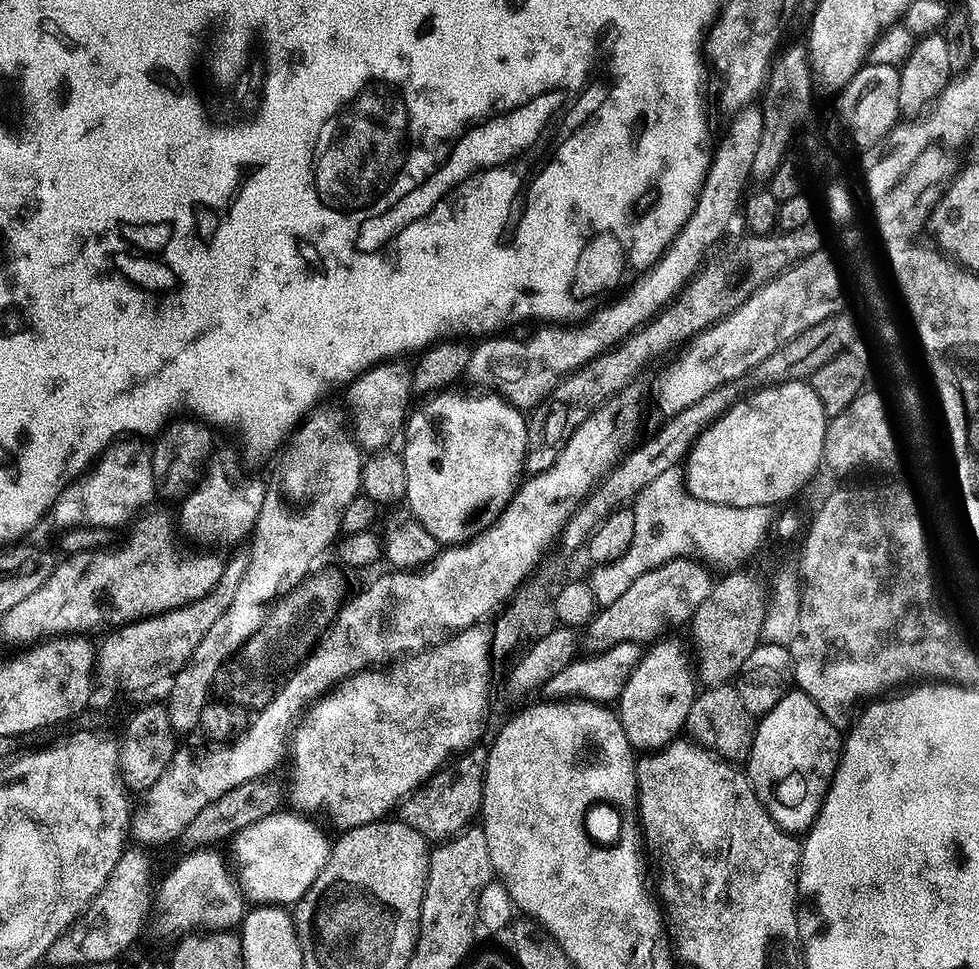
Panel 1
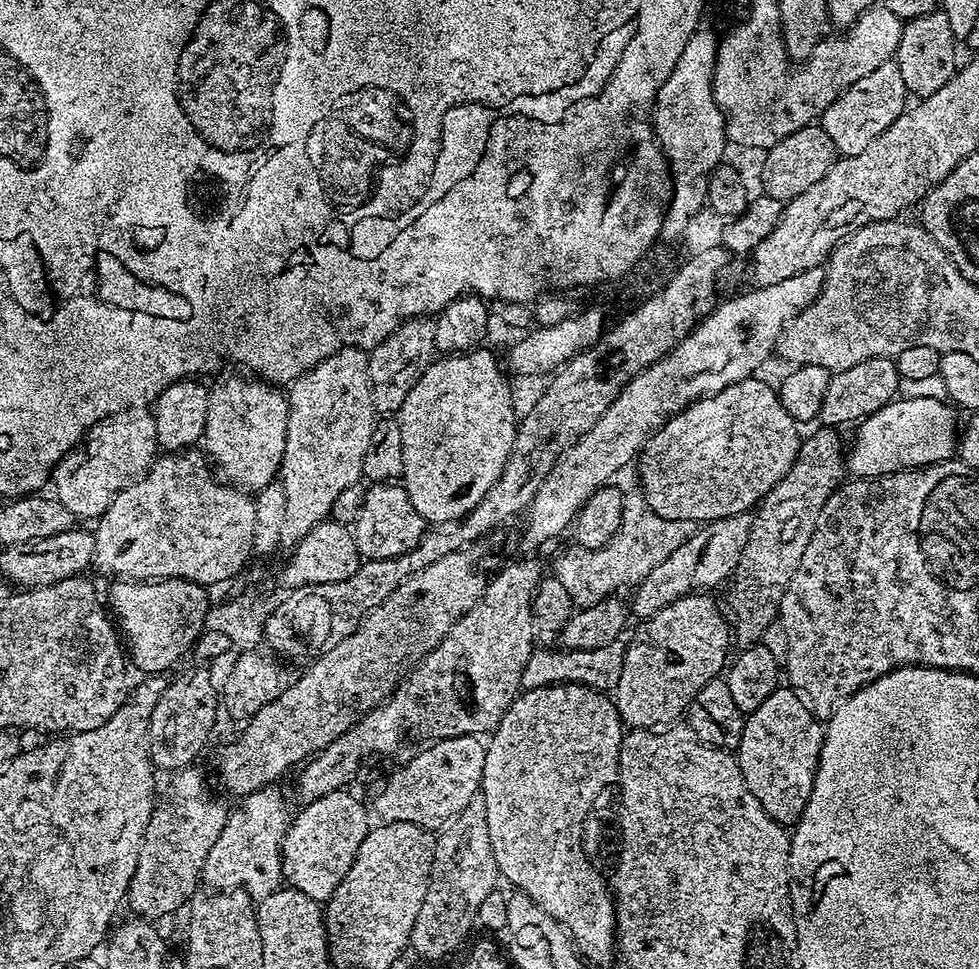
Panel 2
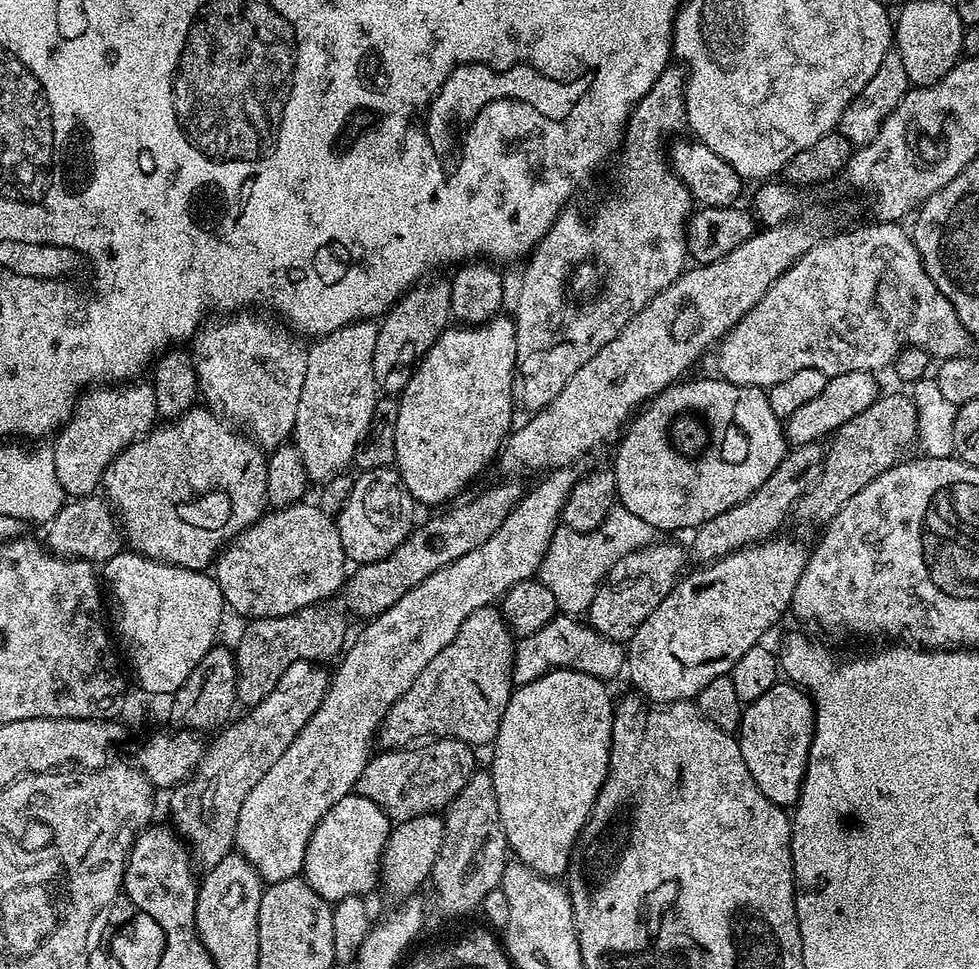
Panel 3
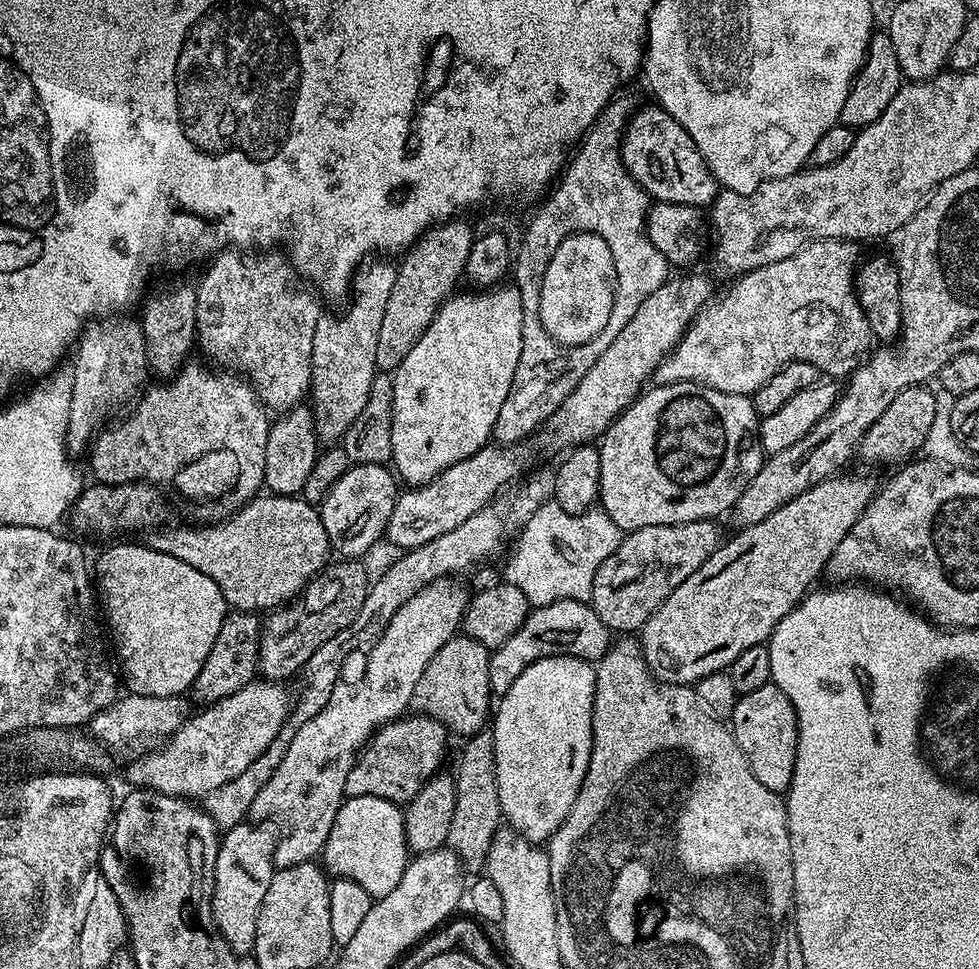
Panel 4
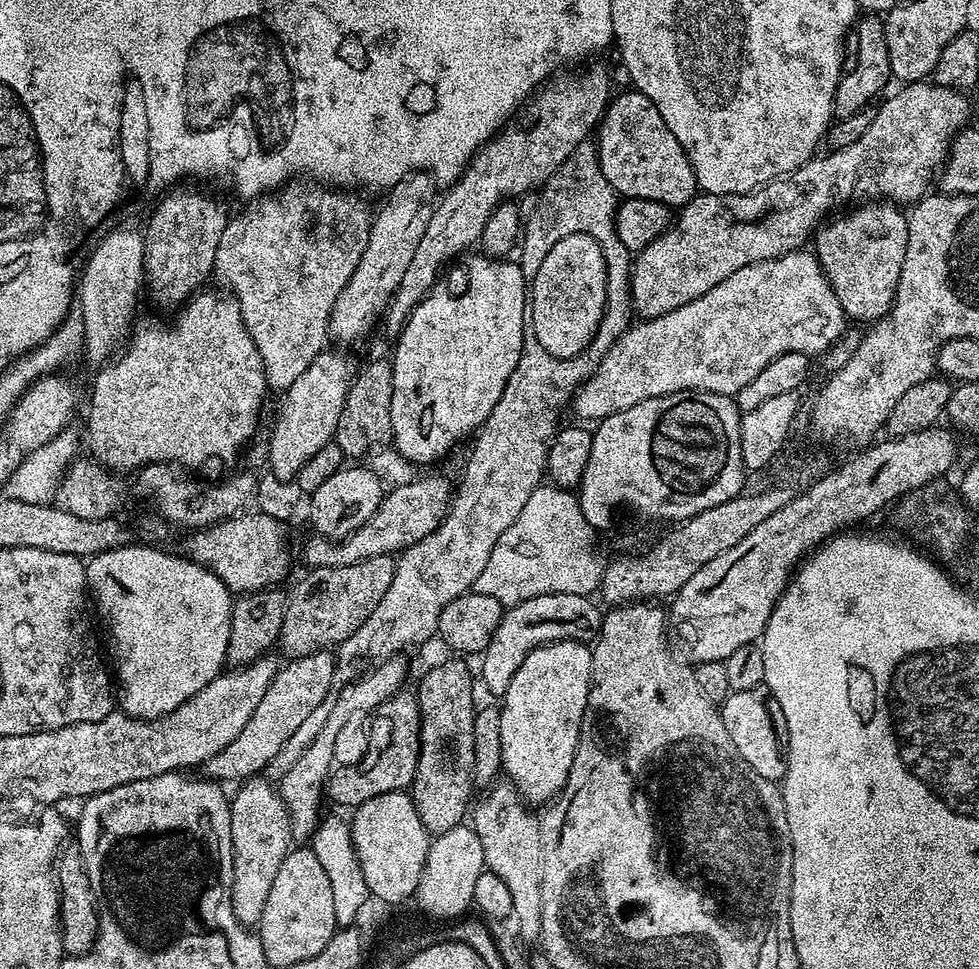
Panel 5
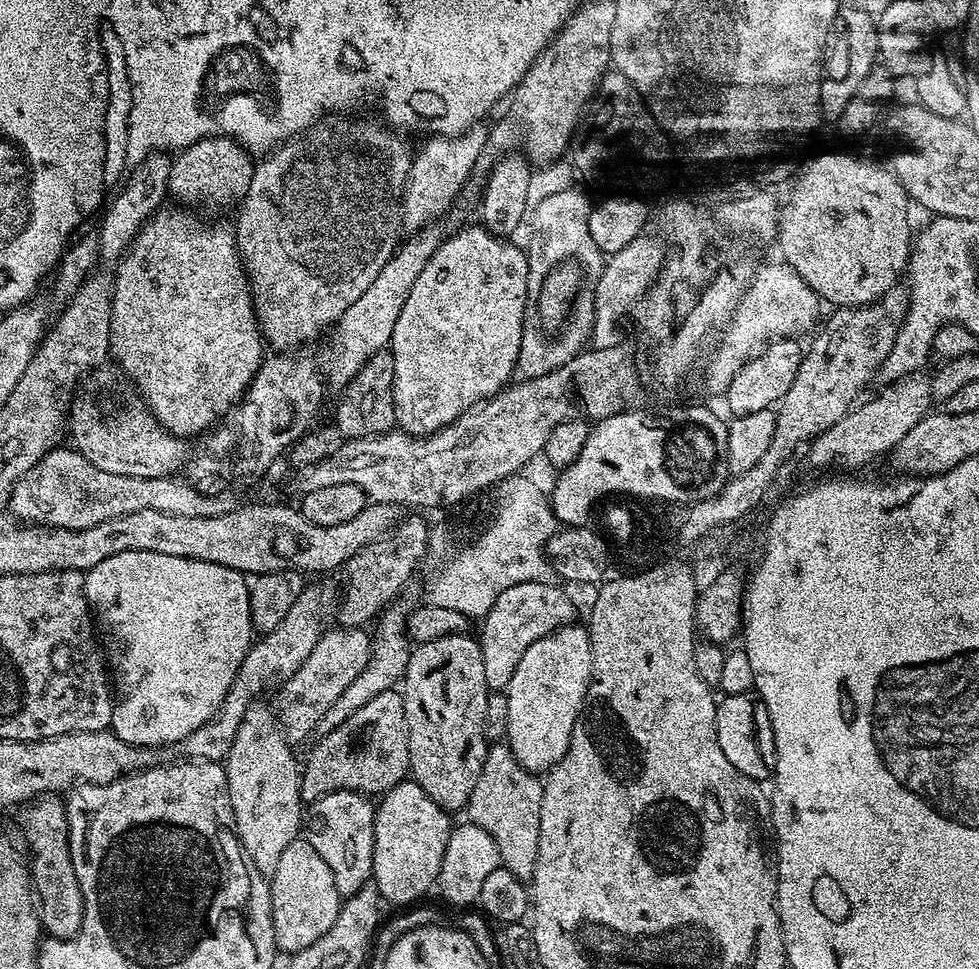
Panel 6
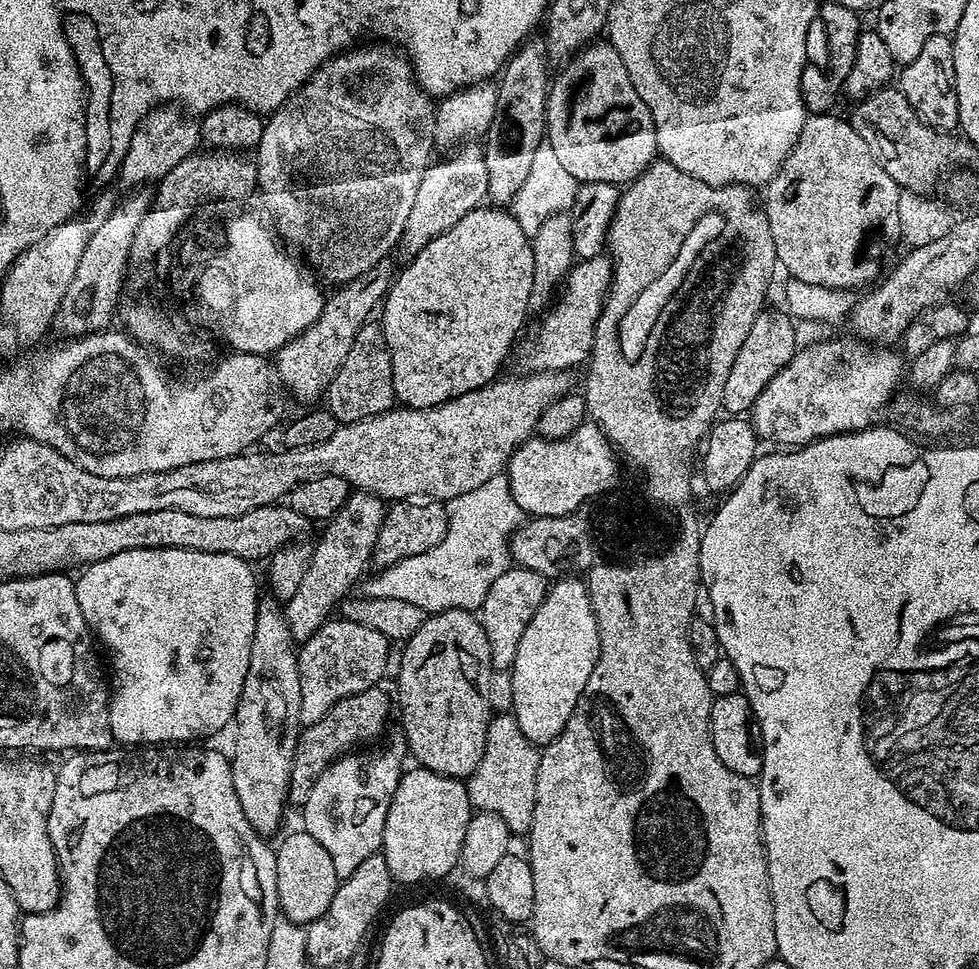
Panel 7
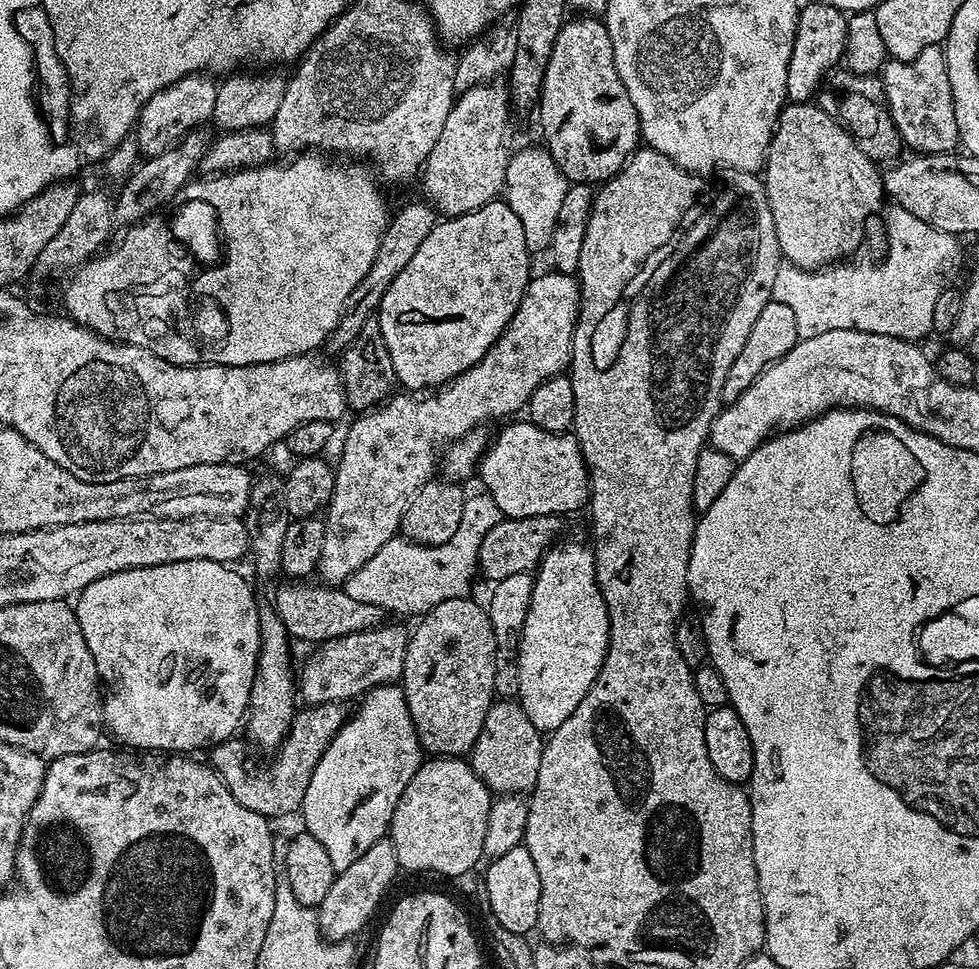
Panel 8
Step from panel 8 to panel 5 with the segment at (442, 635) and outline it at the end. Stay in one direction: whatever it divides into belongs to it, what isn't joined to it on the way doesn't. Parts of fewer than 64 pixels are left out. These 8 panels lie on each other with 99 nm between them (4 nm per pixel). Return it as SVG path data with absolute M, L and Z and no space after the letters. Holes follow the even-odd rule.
M452 659L456 660L430 669L416 686L420 710L420 757L416 776L410 785L410 795L422 818L422 826L426 826L433 837L465 823L474 800L472 771L474 722L478 711L474 706L476 684L473 671L471 674L460 661L463 659Z

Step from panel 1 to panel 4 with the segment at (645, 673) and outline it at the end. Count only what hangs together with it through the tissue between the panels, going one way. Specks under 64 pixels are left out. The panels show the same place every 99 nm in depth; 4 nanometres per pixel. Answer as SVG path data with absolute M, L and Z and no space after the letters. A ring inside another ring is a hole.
M844 475L831 476L829 480L824 480L810 490L798 494L798 498L794 498L786 506L774 510L774 514L770 514L770 518L762 518L762 522L741 527L737 536L732 536L729 540L727 537L716 552L710 554L710 558L706 558L706 562L702 562L702 566L698 566L698 570L694 570L694 574L690 574L690 578L686 578L686 582L682 582L682 586L678 586L678 590L674 590L674 594L670 594L666 598L666 602L662 602L662 606L658 606L656 613L644 623L643 628L638 632L640 646L644 650L644 660L651 668L653 676L669 684L692 686L696 681L706 678L706 674L714 674L731 668L734 658L738 658L738 654L742 654L742 650L750 650L750 646L758 646L767 641L768 637L772 635L772 631L778 626L778 622L782 622L782 618L786 618L786 614L790 614L790 610L794 610L796 605L808 595L810 589L815 585L812 583L819 576L825 575L830 562L830 554L834 554L834 550L838 550L838 542L842 542L842 538L846 538L850 526L854 526L854 522L858 522L858 518L878 491L878 484L875 484L868 476Z

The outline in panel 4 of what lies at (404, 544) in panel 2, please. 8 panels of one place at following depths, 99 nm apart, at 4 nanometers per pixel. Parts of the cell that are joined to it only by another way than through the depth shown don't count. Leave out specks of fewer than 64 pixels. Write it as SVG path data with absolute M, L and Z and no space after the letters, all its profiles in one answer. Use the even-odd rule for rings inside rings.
M353 464L350 470L346 470L346 474L342 474L342 478L338 478L338 482L334 482L334 490L326 494L318 511L322 526L326 526L331 551L337 557L364 558L382 540L396 505L396 484L397 477L383 464Z

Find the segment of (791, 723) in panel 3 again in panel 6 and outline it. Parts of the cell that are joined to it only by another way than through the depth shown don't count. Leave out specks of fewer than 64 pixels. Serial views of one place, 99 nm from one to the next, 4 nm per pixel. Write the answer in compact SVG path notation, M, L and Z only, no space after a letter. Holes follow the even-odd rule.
M752 692L724 696L716 705L716 737L722 754L738 766L742 774L761 782L767 781L776 770L776 743L766 702Z

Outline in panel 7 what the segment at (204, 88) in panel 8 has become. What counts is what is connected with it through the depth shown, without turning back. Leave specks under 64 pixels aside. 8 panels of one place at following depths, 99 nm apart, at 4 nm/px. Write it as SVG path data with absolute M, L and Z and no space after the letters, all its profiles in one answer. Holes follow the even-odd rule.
M158 106L134 130L134 138L130 138L126 158L122 158L118 173L119 183L124 183L128 190L140 190L145 186L155 185L166 173L174 170L178 162L193 155L201 147L199 123L183 111L180 113L175 110L180 111L172 106Z

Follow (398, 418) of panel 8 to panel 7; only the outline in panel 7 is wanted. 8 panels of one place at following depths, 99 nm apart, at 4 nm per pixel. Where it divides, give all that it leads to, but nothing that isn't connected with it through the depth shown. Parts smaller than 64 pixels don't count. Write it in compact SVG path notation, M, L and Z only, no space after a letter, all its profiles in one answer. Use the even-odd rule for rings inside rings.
M601 254L589 260L580 260L572 271L564 277L560 297L547 309L540 333L536 336L537 369L545 372L567 372L576 370L592 355L594 330L604 309L604 301L612 287L612 261ZM553 307L553 308L552 308ZM552 308L552 309L551 309ZM356 490L349 495L347 502L341 506L340 511L331 520L327 521L325 528L328 529L325 530L324 537L318 542L315 541L310 566L306 568L306 575L302 578L302 586L298 586L298 591L283 605L284 617L288 623L288 629L293 641L303 642L309 640L323 624L328 623L330 617L335 613L332 611L335 608L337 611L341 601L351 593L348 591L359 582L364 567L370 564L372 560L372 552L376 549L378 534L384 526L385 515L385 501L370 492Z

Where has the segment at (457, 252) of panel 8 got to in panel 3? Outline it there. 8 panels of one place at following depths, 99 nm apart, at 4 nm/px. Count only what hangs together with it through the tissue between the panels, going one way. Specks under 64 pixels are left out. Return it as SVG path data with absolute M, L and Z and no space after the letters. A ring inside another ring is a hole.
M501 314L493 320L487 320L484 324L475 326L449 326L444 329L442 335L430 346L427 354L418 361L412 377L408 379L408 385L398 396L398 426L396 427L396 462L401 481L407 488L413 500L424 504L447 505L455 501L460 491L487 466L488 463L495 461L499 457L500 449L504 447L504 441L513 427L512 408L512 374L516 370L516 322L515 319L506 318L507 315Z

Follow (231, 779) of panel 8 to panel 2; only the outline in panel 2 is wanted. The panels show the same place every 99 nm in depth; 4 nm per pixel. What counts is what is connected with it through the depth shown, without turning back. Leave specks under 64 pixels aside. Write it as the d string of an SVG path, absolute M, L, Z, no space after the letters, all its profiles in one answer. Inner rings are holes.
M479 735L437 739L422 748L401 768L394 769L377 790L371 807L374 812L376 807L383 823L410 822L414 826L439 830L481 795L480 783L486 770L486 744Z

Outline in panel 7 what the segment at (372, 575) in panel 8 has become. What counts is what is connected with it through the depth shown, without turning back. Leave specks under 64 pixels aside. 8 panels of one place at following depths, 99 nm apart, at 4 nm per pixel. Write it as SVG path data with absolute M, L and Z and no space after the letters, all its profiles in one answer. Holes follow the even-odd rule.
M504 474L490 478L490 482L482 482L478 490L466 490L466 494L458 494L458 498L447 501L446 507L446 538L442 538L442 542L426 554L411 556L377 571L377 576L368 584L367 595L371 599L396 598L398 602L418 606L425 614L450 611L452 608L483 609L486 594L490 586L494 586L494 578L498 578L510 566L510 541L513 533L522 524L520 507L518 502L514 502L514 494L508 485L507 475Z

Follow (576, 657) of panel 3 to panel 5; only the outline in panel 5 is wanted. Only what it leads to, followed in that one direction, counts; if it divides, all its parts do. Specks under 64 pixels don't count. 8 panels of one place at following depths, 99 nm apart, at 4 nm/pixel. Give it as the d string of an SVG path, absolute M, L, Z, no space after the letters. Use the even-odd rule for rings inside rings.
M538 594L511 605L501 615L498 630L494 630L494 638L490 638L490 646L486 646L482 654L481 660L484 661L480 664L480 674L478 670L479 683L484 683L490 695L503 698L506 690L510 690L514 674L518 674L518 666L522 666L536 648L559 640L595 641L604 617L602 608L594 601L578 594Z

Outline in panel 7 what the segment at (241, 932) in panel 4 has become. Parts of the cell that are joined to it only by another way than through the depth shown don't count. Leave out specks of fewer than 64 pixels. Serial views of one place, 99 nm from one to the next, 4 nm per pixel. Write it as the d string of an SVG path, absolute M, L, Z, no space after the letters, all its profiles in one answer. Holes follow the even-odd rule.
M275 598L261 599L256 605L256 621L254 622L254 642L250 646L250 670L246 670L246 682L242 686L242 694L238 698L238 706L232 715L230 733L232 732L232 752L230 751L230 763L232 766L232 782L234 784L234 794L238 796L238 802L242 804L242 814L246 816L246 822L254 831L261 836L271 837L271 832L280 824L280 819L284 816L284 804L289 803L288 783L292 777L292 767L294 766L294 754L296 753L296 742L300 738L302 725L300 723L300 671L298 670L298 648L292 639L288 623L284 617L284 610L281 601Z

